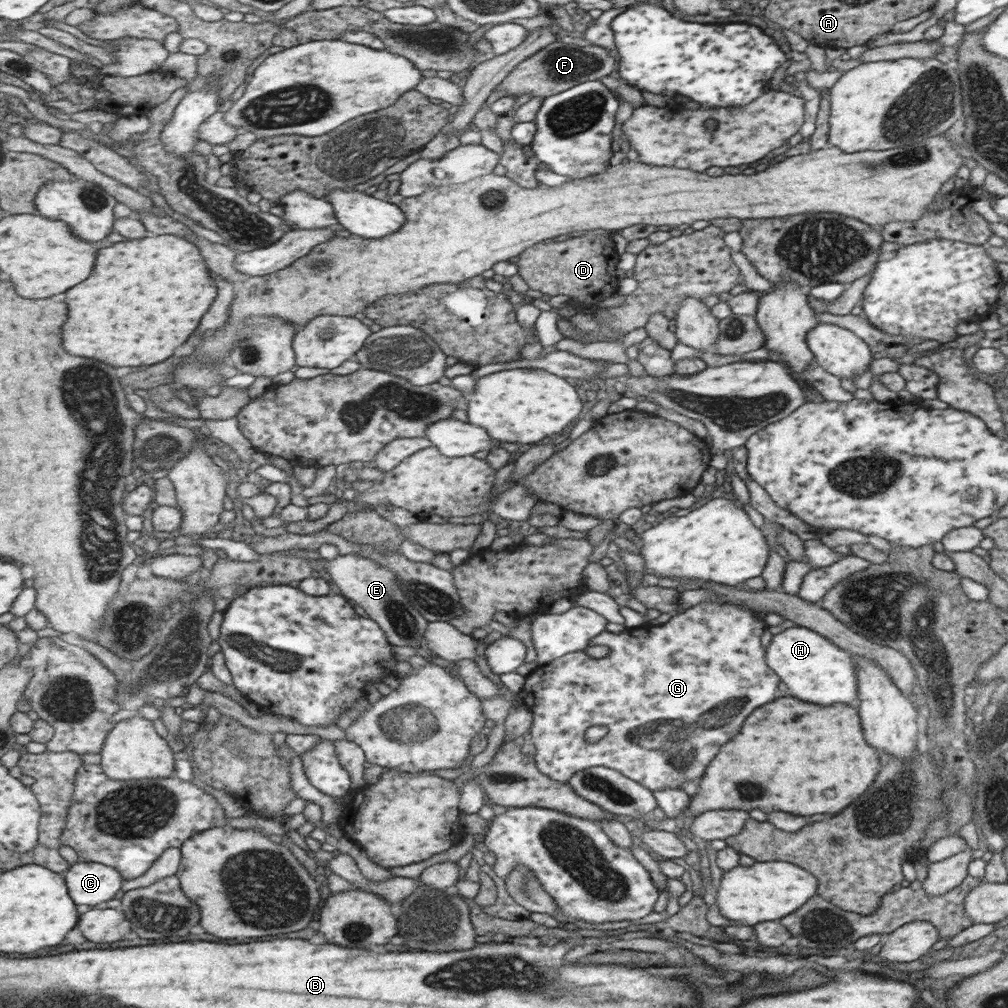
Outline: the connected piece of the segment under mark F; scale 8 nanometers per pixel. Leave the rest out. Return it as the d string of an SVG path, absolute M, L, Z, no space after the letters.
M557 39L511 67L503 80L493 88L493 91L503 90L505 97L531 94L533 97L545 98L559 94L582 82L607 76L611 70L616 70L616 63L616 51L611 52L595 45L571 45Z

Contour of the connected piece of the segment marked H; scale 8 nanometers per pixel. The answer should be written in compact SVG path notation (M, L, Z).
M787 627L771 636L767 651L768 667L780 675L781 682L791 690L791 696L813 704L845 703L853 707L860 700L855 692L855 664L852 654L808 627Z

